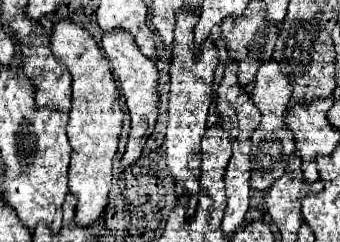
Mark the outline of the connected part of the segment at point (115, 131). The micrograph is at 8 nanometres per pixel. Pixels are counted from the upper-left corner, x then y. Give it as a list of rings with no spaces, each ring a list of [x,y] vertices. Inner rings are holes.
[[[58,21],[52,29],[50,41],[52,53],[66,63],[72,73],[72,107],[68,119],[68,139],[72,145],[72,157],[68,167],[68,183],[70,191],[78,195],[76,207],[76,223],[90,225],[102,217],[104,207],[108,203],[108,191],[112,183],[112,159],[118,149],[118,139],[122,133],[122,107],[120,107],[120,91],[116,87],[114,75],[110,71],[108,59],[92,39],[92,35],[72,23]]]

